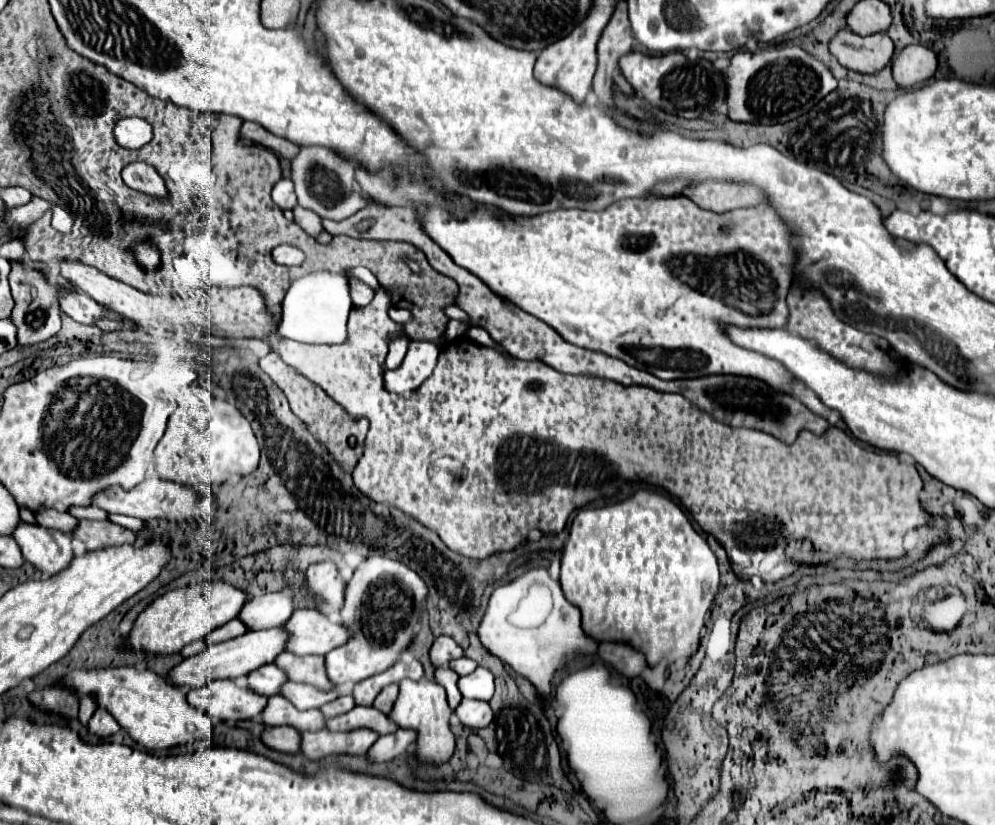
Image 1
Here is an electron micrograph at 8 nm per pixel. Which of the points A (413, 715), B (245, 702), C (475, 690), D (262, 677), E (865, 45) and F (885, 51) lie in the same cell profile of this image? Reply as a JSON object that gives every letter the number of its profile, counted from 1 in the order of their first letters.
{"A":1,"B":2,"C":3,"D":4,"E":5,"F":5}

